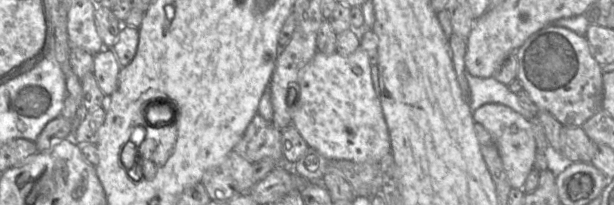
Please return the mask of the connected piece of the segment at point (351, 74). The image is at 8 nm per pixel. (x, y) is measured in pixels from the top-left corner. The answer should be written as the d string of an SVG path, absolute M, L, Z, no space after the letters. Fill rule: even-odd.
M360 46L348 56L317 51L299 73L299 98L292 125L308 147L333 160L377 163L391 152L388 127L377 96L368 55Z

